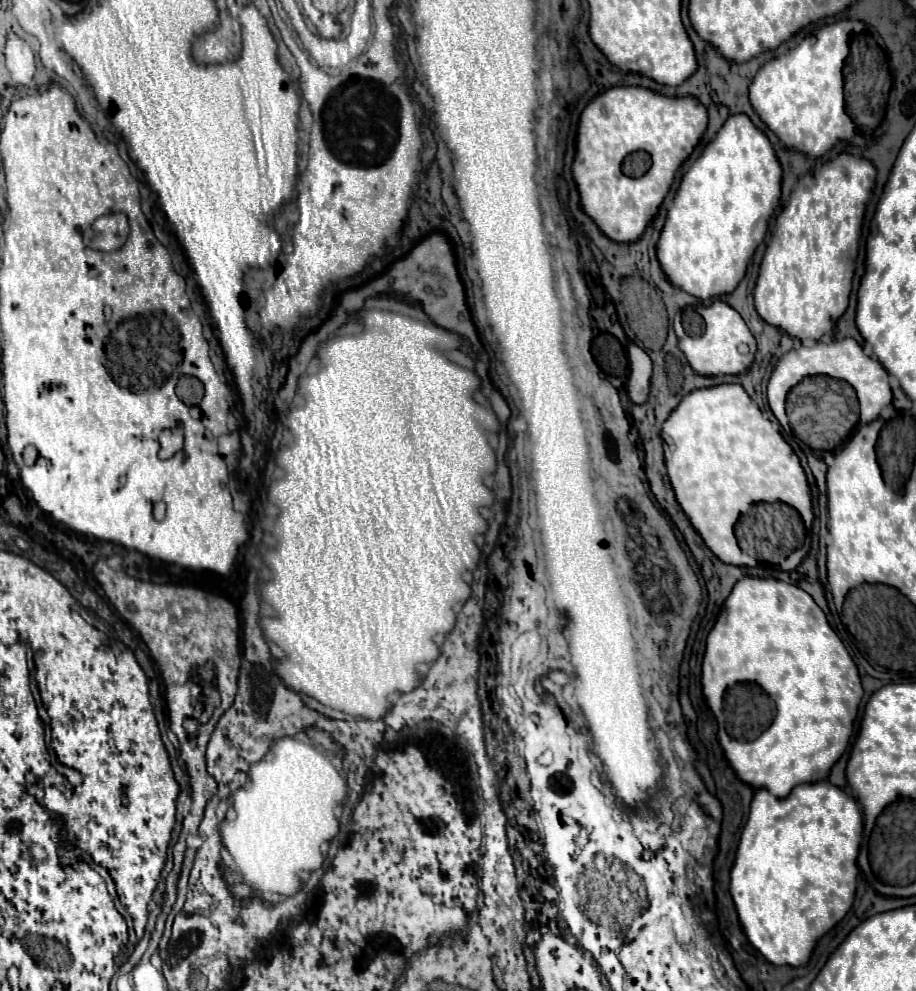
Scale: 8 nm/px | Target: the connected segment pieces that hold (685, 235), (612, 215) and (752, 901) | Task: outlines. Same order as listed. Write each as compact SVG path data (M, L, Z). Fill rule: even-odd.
M730 115L714 141L684 173L672 207L668 209L658 241L658 259L670 283L704 301L732 293L746 275L748 261L768 231L768 219L780 201L780 185L782 167L768 137L750 121L748 115Z
M612 87L588 103L580 117L576 143L578 151L574 157L572 175L578 183L582 209L598 223L600 231L606 237L618 243L630 243L646 231L648 223L658 213L658 207L674 181L674 173L678 171L682 161L690 157L702 133L706 131L706 123L708 111L696 97L664 97L646 87ZM632 151L646 151L652 157L652 167L640 179L632 179L622 173L622 161Z
M818 781L798 785L786 799L772 795L768 789L758 789L748 823L742 831L736 861L730 873L730 893L748 935L748 941L774 965L800 967L808 963L816 941L848 913L854 901L854 889L858 879L858 849L862 841L862 811L850 793L832 785L830 781Z

